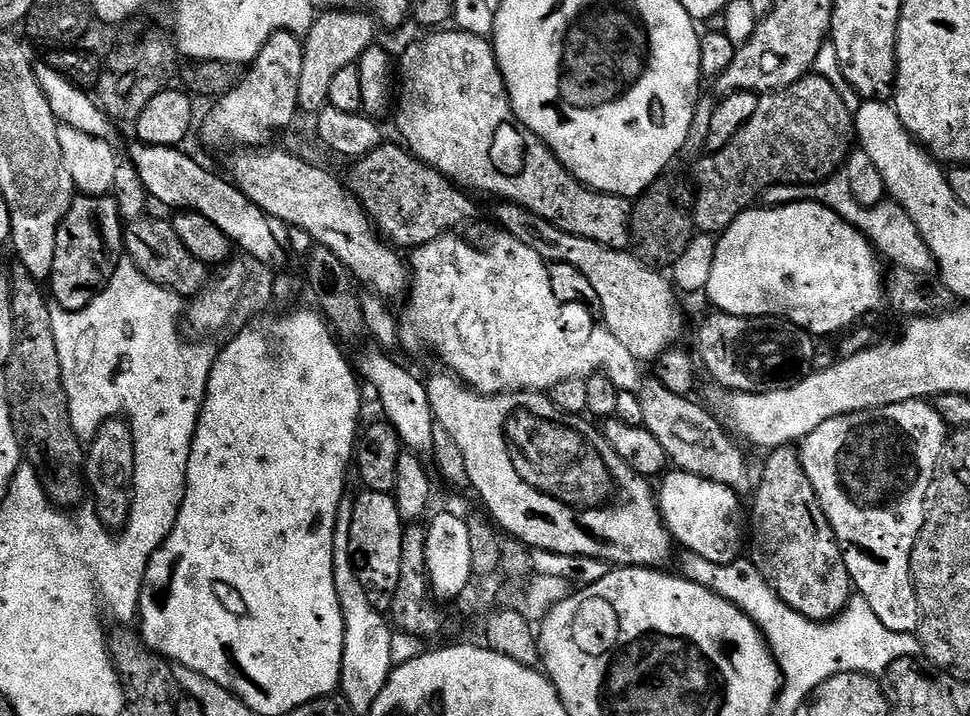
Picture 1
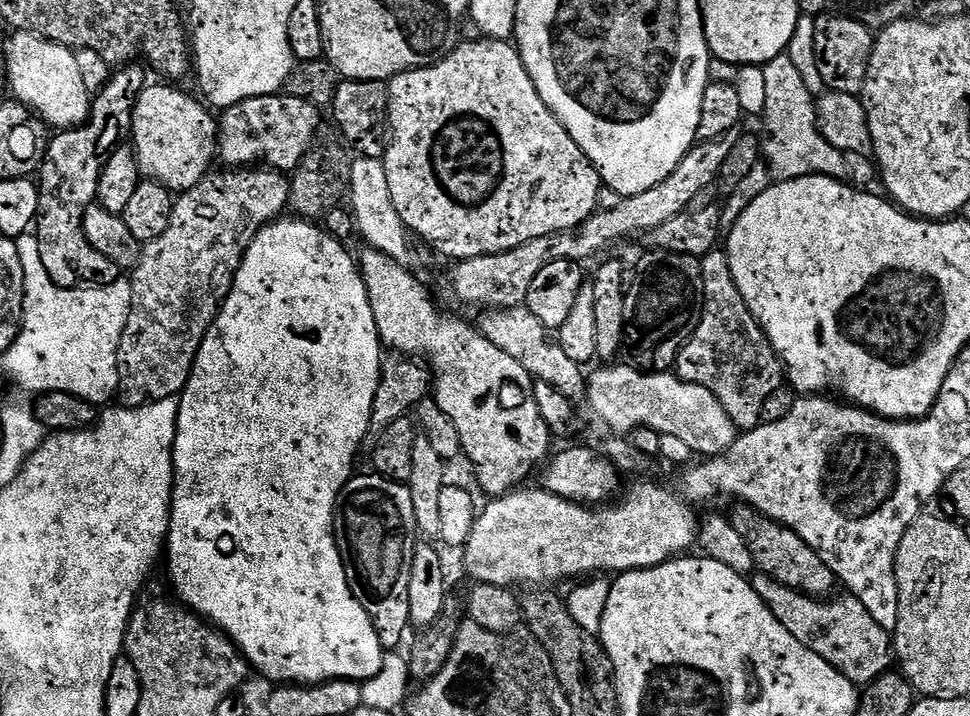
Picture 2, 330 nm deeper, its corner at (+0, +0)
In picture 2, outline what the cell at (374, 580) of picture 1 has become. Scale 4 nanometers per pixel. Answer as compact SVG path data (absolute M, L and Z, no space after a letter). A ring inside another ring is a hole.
M353 475L344 485L340 498L336 501L336 545L340 557L344 560L344 569L350 590L354 598L366 610L374 630L378 634L378 642L385 650L396 650L401 646L404 635L412 624L410 618L410 566L414 558L414 550L418 543L416 519L414 518L414 502L410 499L407 483L399 480L388 480L384 476Z

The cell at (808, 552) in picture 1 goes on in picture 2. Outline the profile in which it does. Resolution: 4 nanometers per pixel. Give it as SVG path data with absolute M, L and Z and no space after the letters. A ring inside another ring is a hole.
M756 574L750 580L752 588L766 602L770 614L806 646L806 650L814 650L818 658L826 658L834 670L838 670L850 682L857 686L867 686L889 671L894 664L894 640L889 629L878 626L858 602L858 598L851 594L833 595L831 598L817 598L807 596L801 592L790 590L778 582L774 582L769 576Z

